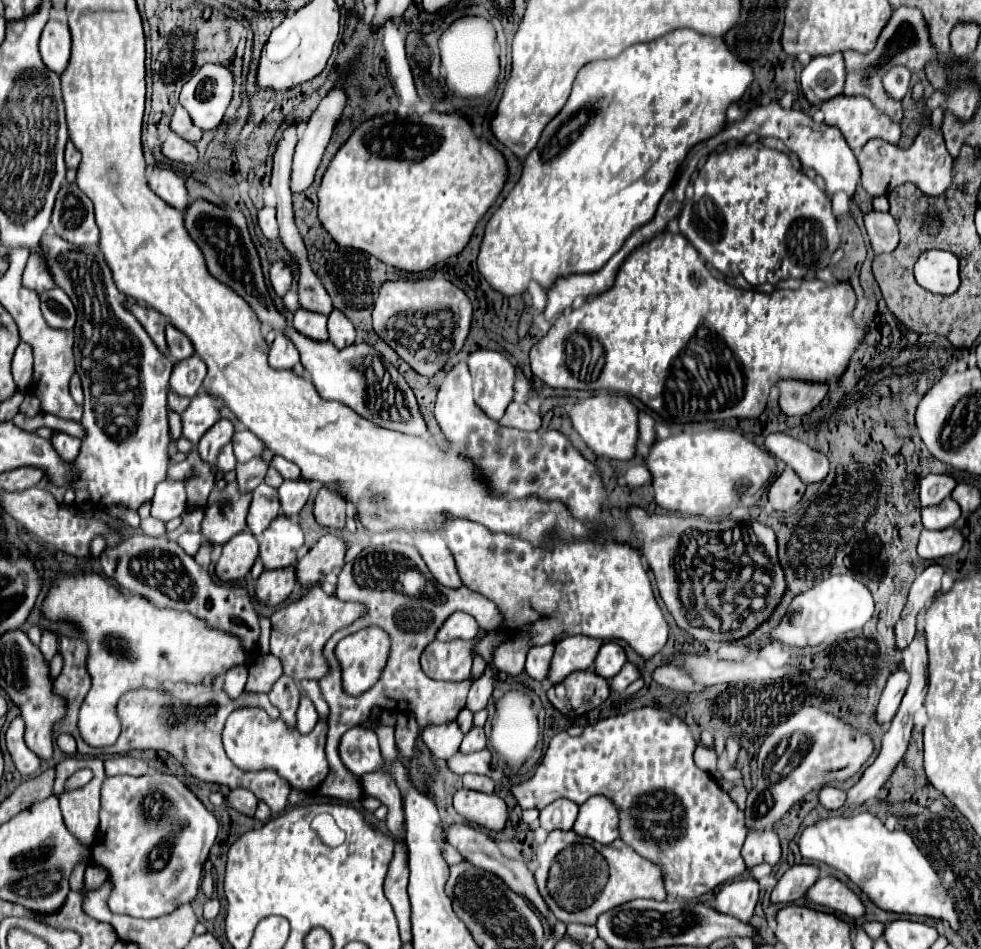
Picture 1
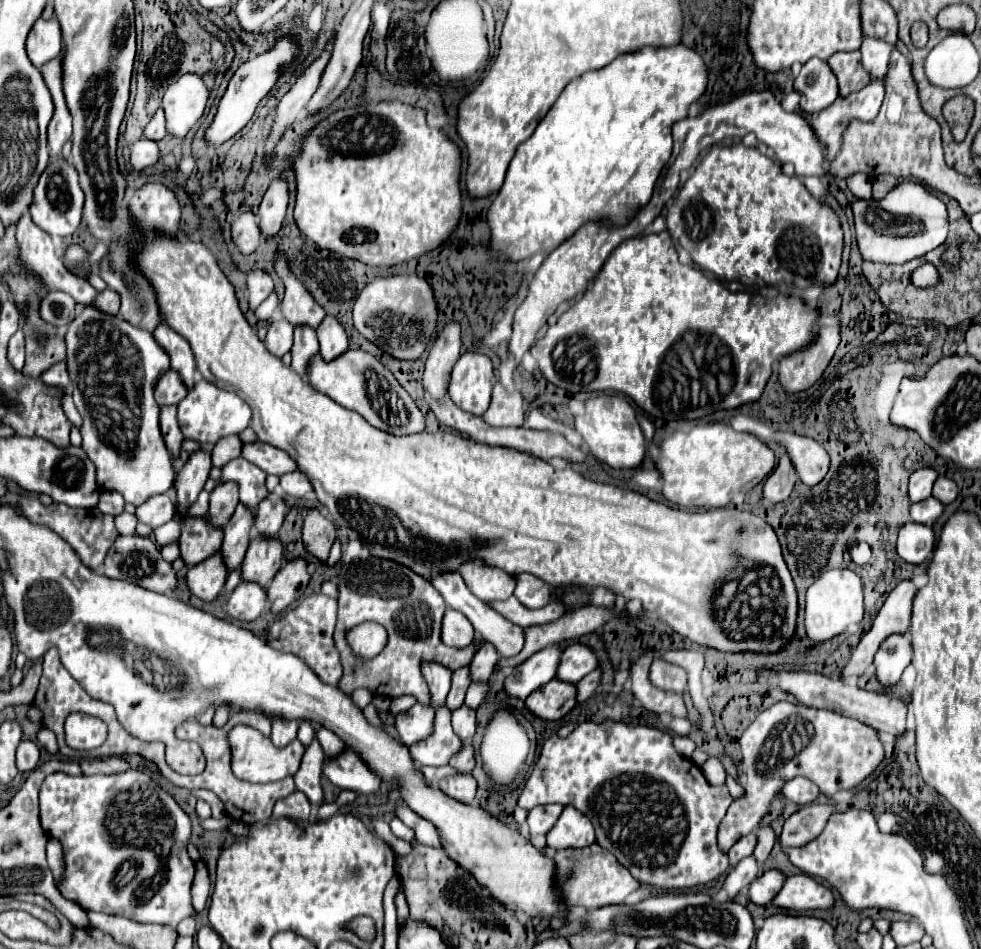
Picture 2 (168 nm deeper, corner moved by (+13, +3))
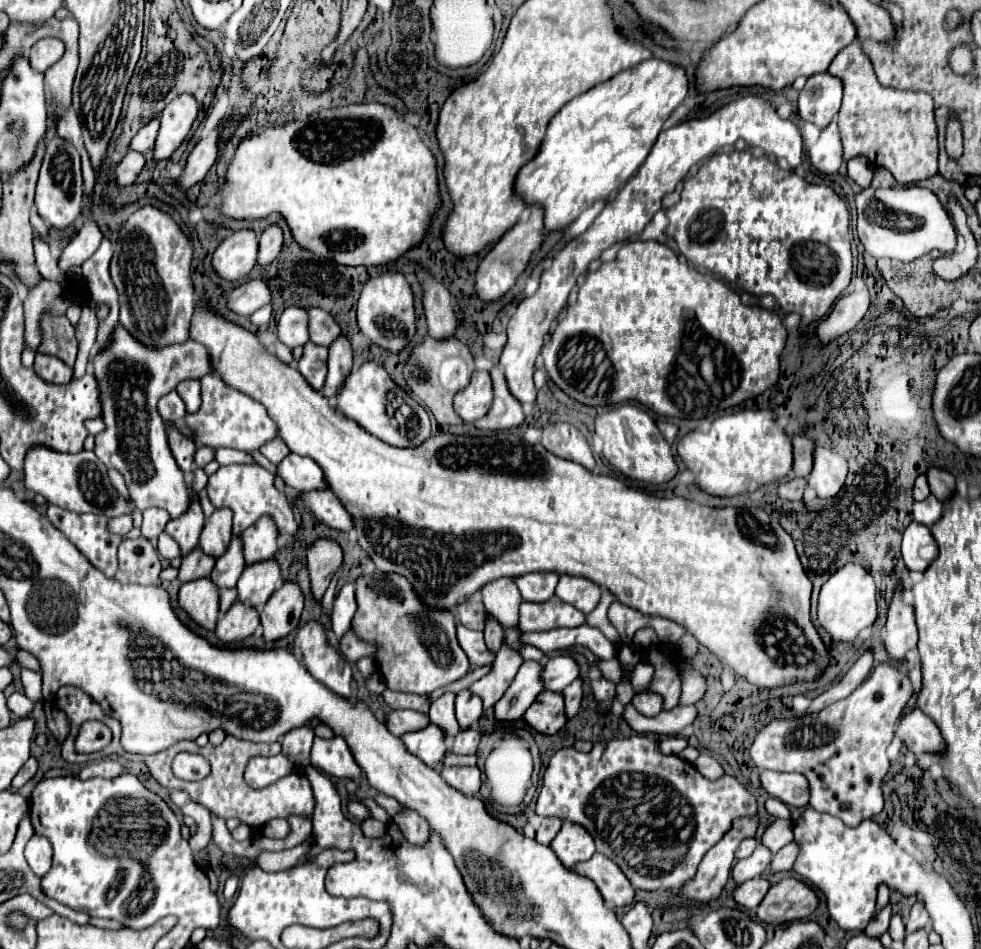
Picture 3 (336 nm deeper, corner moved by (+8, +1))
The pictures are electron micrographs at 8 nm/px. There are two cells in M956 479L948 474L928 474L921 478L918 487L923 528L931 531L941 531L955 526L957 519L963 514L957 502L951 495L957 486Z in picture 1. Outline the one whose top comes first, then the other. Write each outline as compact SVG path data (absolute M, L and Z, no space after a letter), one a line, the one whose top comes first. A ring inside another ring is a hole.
M928 474L926 477L922 477L918 487L920 506L927 507L941 503L946 497L950 497L957 482L948 474Z
M946 497L941 503L933 506L922 507L923 528L931 531L941 531L948 527L955 526L957 519L962 518L963 514L957 502L952 497Z

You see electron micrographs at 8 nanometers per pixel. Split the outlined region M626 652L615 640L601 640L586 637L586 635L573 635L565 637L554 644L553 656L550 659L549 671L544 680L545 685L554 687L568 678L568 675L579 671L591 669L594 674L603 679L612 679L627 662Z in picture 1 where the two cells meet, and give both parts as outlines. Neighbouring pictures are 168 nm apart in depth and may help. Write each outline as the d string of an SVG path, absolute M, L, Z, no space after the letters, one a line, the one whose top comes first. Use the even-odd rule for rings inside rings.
M573 635L565 637L554 644L549 671L544 680L545 685L554 687L568 678L568 675L586 671L593 666L594 656L604 640Z
M604 640L594 656L591 670L603 679L612 679L627 662L626 652L615 640Z

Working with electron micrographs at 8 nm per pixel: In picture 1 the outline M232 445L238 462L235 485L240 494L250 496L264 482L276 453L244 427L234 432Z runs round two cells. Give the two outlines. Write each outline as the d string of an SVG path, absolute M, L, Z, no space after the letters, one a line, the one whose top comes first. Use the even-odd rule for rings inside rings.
M244 427L234 432L232 445L238 464L247 463L251 459L257 458L266 463L266 466L271 467L272 459L276 458L275 452L265 446L265 443L261 439L257 438L255 434Z
M253 458L247 463L237 464L235 471L237 473L235 485L238 486L238 492L250 496L256 487L264 482L268 466L262 460Z

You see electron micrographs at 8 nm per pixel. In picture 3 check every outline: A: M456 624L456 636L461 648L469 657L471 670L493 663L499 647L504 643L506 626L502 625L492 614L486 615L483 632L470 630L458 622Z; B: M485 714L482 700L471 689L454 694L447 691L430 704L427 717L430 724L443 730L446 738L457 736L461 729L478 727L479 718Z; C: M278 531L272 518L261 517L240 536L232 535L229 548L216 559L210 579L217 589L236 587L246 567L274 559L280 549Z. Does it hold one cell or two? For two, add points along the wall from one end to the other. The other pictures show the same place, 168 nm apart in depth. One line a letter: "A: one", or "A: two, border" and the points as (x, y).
A: two, border (482, 632), (485, 644), (496, 652)
B: two, border (456, 694), (453, 709), (456, 722), (462, 728)
C: two, border (240, 536), (241, 553), (246, 566)

